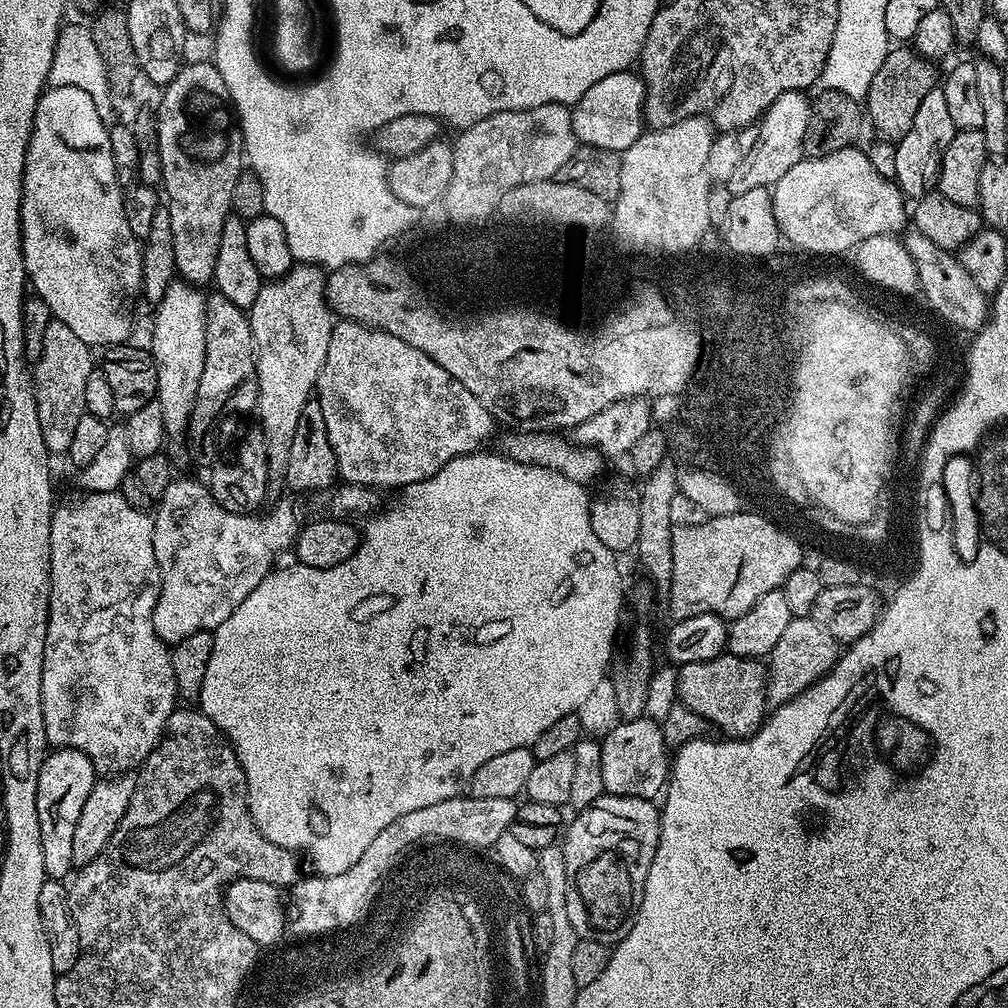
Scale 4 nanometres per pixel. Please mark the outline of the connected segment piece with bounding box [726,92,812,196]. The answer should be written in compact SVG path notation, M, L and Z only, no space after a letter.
M804 92L778 94L769 108L765 108L754 128L754 146L746 150L742 162L731 165L726 183L733 196L755 188L771 189L799 160L805 159L804 139L812 105Z

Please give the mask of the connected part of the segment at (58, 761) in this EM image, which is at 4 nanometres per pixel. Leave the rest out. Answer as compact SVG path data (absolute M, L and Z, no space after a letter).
M58 748L45 755L38 774L36 805L42 842L42 862L47 879L64 880L73 871L74 829L78 826L78 814L82 814L82 806L86 798L90 798L90 790L97 779L98 773L90 758L78 750Z

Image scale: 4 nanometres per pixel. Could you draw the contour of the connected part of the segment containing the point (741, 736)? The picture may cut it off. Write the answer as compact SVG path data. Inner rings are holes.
M725 654L718 658L710 658L706 662L690 662L679 665L676 676L676 692L679 703L684 704L694 714L698 714L713 729L717 728L717 733L734 740L745 740L747 736L752 736L759 729L766 719L766 685L768 682L768 670L763 659L742 658Z

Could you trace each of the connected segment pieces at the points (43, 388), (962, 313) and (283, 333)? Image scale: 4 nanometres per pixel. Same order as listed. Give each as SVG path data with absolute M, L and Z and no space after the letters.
M52 319L46 326L42 346L35 357L36 369L31 369L32 387L36 389L36 409L38 426L42 428L42 442L46 442L49 453L67 453L78 418L86 415L86 378L94 370L93 349L82 338L74 335L74 330L58 319Z
M912 230L908 237L903 237L902 243L910 254L920 279L919 291L924 291L927 306L944 323L953 329L959 329L964 334L975 334L988 322L990 315L990 300L974 283L974 278L966 274L966 268L960 264L953 253L942 250L942 246L934 246L926 234Z
M297 263L285 276L269 279L261 287L258 298L254 298L254 306L247 313L247 318L248 325L252 328L252 346L256 361L254 408L255 411L260 411L258 428L264 433L268 459L267 495L276 498L286 488L284 475L290 462L290 442L294 442L294 430L298 430L298 418L302 418L302 410L313 399L320 371L326 362L326 350L330 350L334 313L328 306L325 273L315 264Z

